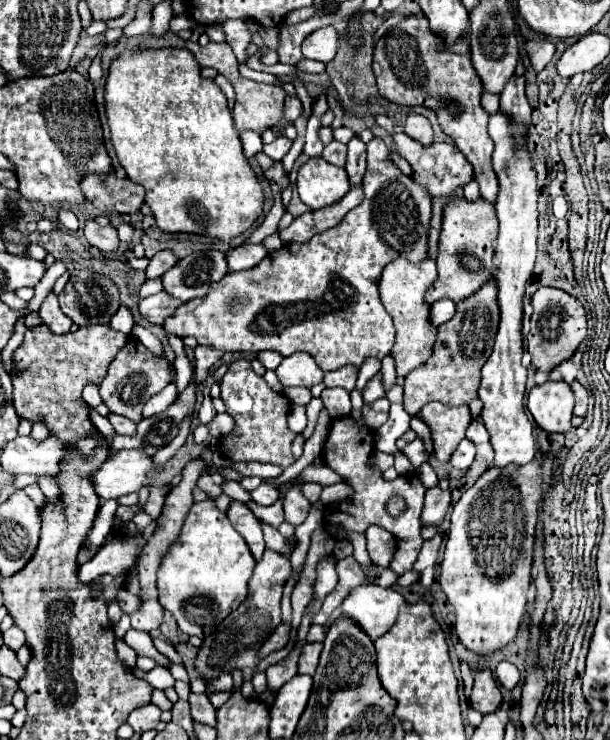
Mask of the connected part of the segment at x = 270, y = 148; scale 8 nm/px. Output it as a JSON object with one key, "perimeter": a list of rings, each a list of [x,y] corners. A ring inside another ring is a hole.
{"perimeter":[[[280,136],[278,140],[274,140],[272,144],[266,144],[264,146],[264,154],[270,156],[272,160],[282,160],[286,156],[286,152],[290,150],[292,142],[286,138],[286,136]]]}

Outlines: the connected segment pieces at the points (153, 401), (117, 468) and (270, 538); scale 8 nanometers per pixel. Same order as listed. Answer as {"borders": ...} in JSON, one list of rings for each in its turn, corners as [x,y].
{"borders":[[[[168,384],[162,392],[158,392],[154,398],[150,398],[144,406],[144,412],[142,412],[142,418],[150,418],[150,416],[156,416],[160,412],[164,412],[176,398],[176,384]]],[[[140,448],[122,450],[104,464],[100,464],[100,468],[92,472],[90,480],[92,486],[96,488],[96,494],[102,500],[110,500],[130,492],[138,492],[140,488],[148,486],[158,472],[158,470],[150,472],[150,468],[152,458],[148,458]]],[[[260,522],[260,524],[262,524],[262,532],[264,532],[264,540],[266,540],[266,548],[272,548],[272,550],[276,550],[276,552],[280,552],[280,554],[290,556],[292,550],[288,550],[288,546],[284,544],[286,538],[284,538],[274,526],[270,526],[270,524],[266,524],[266,522]]]]}

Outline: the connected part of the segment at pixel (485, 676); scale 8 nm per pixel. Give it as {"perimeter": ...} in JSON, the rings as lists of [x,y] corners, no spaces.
{"perimeter":[[[490,670],[474,672],[474,688],[470,696],[470,706],[480,714],[492,714],[500,708],[502,694]]]}

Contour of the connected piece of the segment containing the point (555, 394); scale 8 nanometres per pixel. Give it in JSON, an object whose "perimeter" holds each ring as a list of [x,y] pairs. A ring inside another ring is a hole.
{"perimeter":[[[544,382],[534,386],[528,394],[528,410],[534,422],[548,434],[566,434],[572,430],[572,410],[574,396],[566,382]]]}

